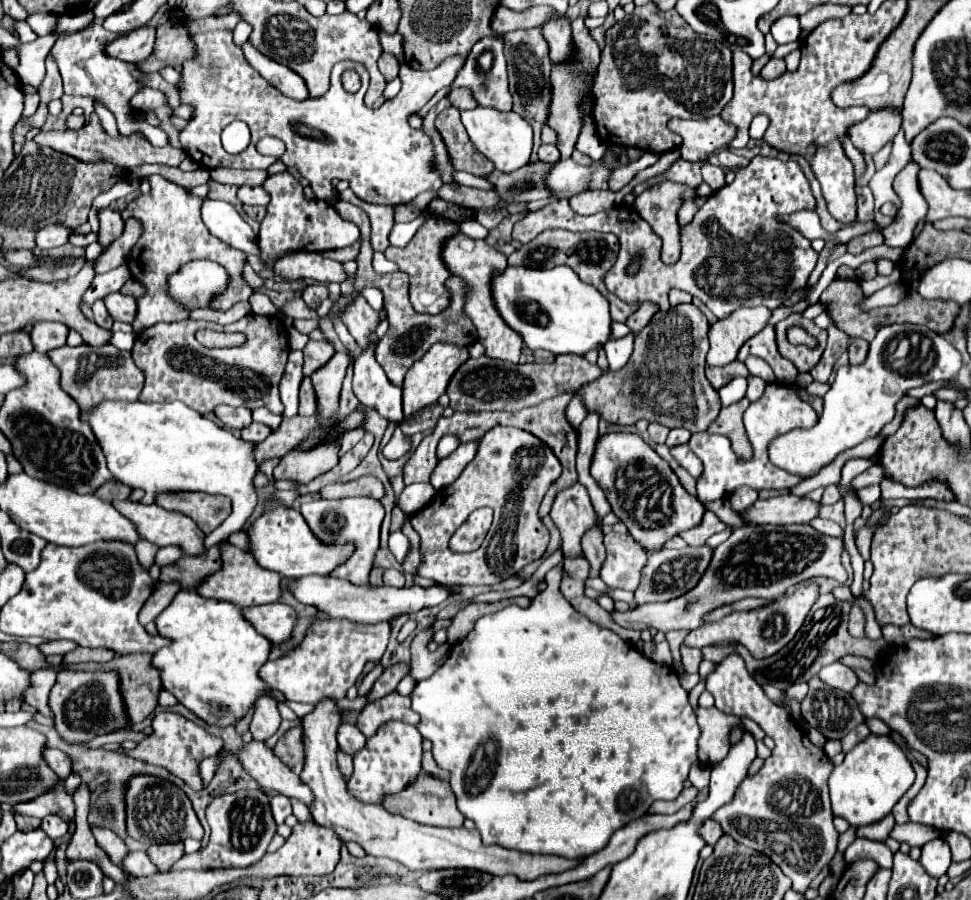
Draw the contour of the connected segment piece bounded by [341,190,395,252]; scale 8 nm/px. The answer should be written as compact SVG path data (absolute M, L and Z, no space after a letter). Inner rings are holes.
M351 190L341 192L341 198L359 206L371 220L371 246L373 250L385 250L389 246L389 234L395 226L395 206L375 206L363 204Z

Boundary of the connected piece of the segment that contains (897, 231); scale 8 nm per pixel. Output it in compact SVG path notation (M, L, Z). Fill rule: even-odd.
M911 160L895 178L893 188L901 200L901 210L893 218L893 222L883 230L885 244L887 246L899 246L907 248L907 244L913 240L913 230L919 224L919 220L925 218L929 204L925 202L925 196L921 194L921 188L917 186L917 164Z

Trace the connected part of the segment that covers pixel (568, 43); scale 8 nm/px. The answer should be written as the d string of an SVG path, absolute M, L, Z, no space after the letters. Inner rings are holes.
M551 16L543 26L541 34L545 34L549 44L549 58L551 64L565 62L569 54L573 54L573 36L571 36L571 20L567 16L555 18Z

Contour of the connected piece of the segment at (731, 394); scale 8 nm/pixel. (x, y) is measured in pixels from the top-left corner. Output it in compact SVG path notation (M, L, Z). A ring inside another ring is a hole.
M733 378L725 388L719 388L719 398L721 398L721 408L727 408L735 402L739 402L745 396L747 380L745 378Z

